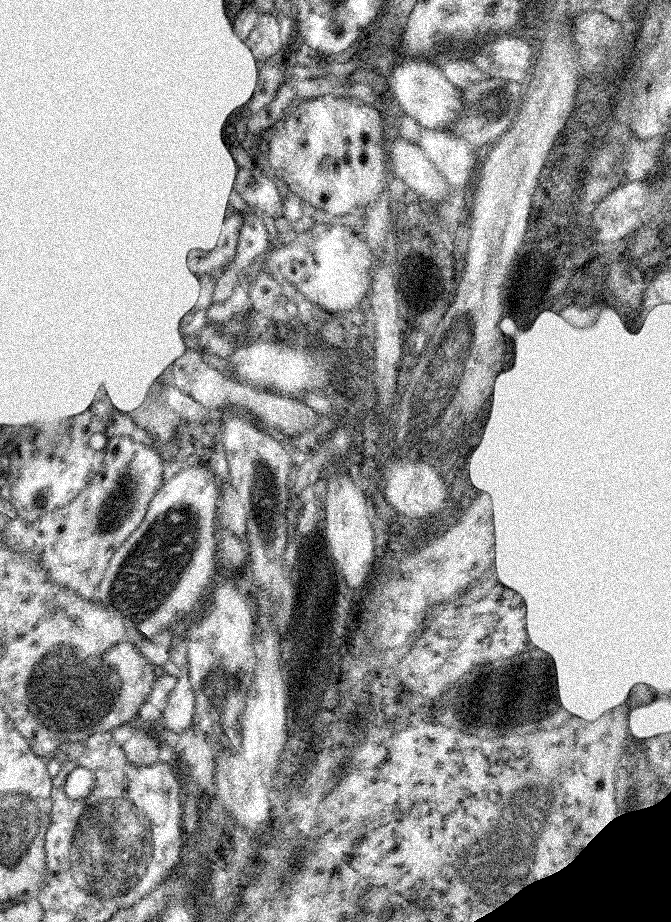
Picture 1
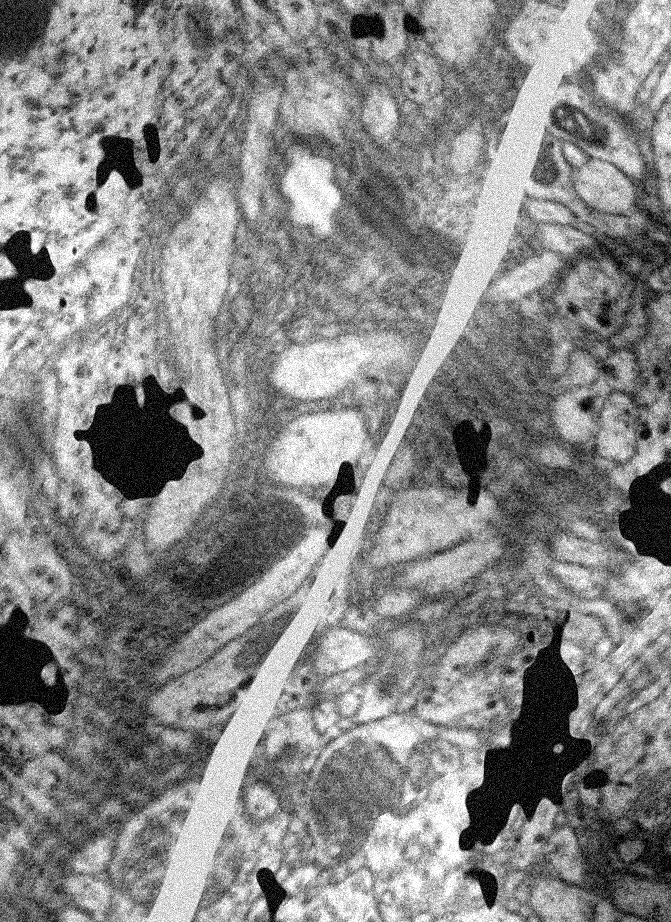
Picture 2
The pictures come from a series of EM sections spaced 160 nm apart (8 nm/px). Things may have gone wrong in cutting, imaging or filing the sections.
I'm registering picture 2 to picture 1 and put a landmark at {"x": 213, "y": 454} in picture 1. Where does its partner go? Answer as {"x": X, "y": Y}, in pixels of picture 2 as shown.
{"x": 428, "y": 570}

